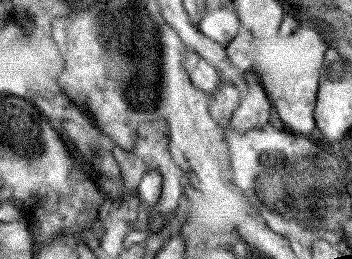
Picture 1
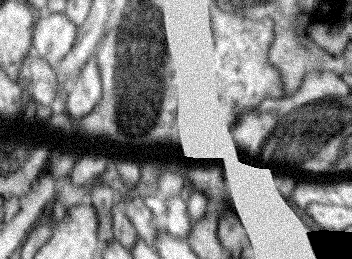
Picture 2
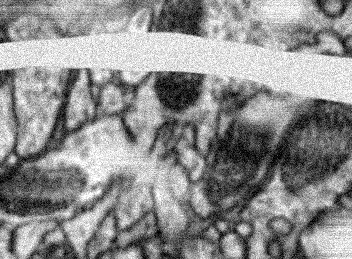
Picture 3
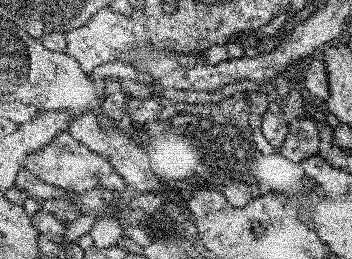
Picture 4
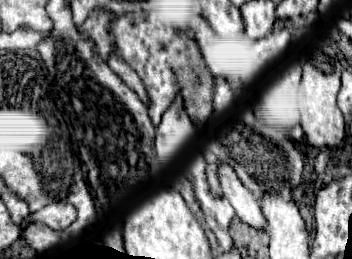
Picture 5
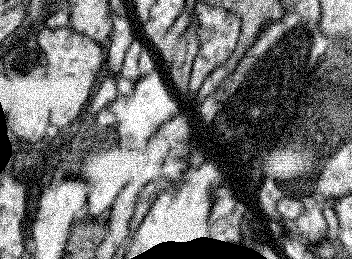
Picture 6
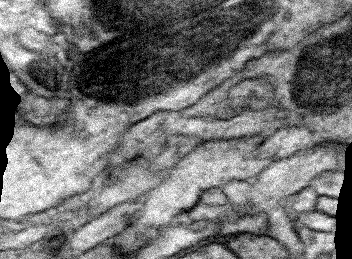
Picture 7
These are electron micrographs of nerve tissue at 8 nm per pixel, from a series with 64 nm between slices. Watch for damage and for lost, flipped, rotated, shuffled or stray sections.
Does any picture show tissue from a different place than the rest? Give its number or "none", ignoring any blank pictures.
4

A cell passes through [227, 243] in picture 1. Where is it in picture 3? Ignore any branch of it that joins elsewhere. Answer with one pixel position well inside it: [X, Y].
[105, 236]

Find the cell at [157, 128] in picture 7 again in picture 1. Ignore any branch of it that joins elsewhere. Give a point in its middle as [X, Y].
[150, 188]

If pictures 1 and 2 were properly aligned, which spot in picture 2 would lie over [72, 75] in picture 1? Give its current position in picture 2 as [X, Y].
[252, 80]

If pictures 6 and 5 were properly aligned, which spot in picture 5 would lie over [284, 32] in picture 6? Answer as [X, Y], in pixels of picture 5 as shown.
[75, 33]

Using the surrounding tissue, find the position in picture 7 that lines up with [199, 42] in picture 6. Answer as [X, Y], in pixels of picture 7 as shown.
[247, 114]

